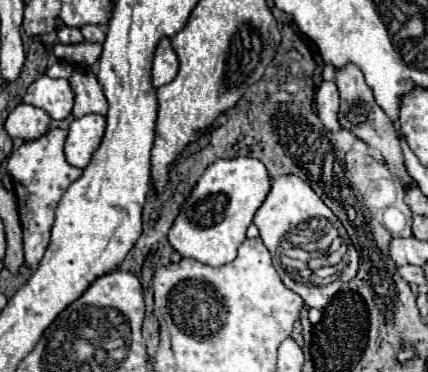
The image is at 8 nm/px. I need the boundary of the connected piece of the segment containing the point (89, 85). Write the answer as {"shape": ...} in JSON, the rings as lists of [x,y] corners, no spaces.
{"shape":[[[78,66],[70,78],[72,88],[76,92],[74,100],[74,118],[82,118],[86,114],[102,114],[106,116],[108,104],[104,92],[96,80],[96,74],[88,66]]]}

